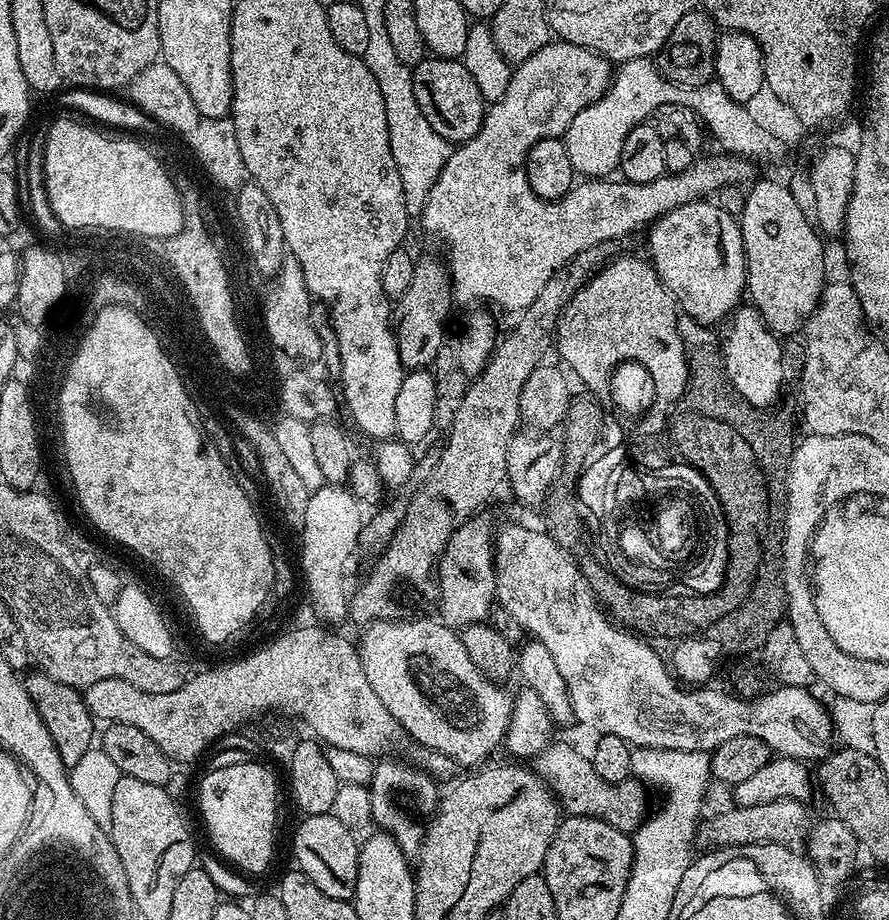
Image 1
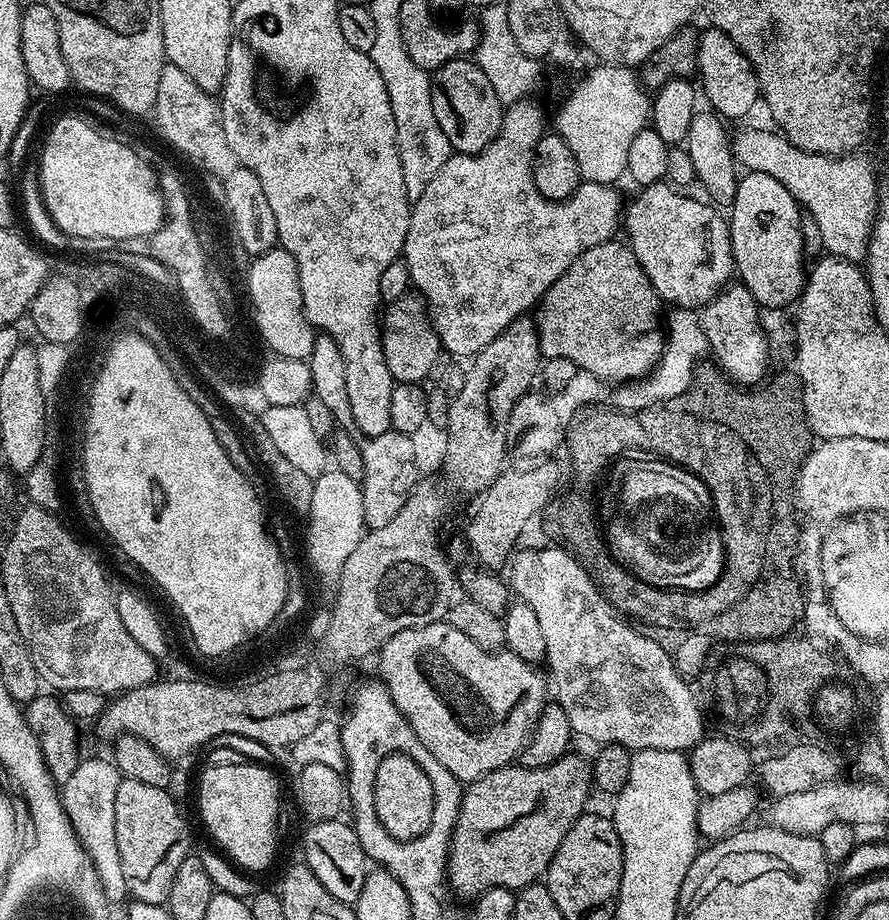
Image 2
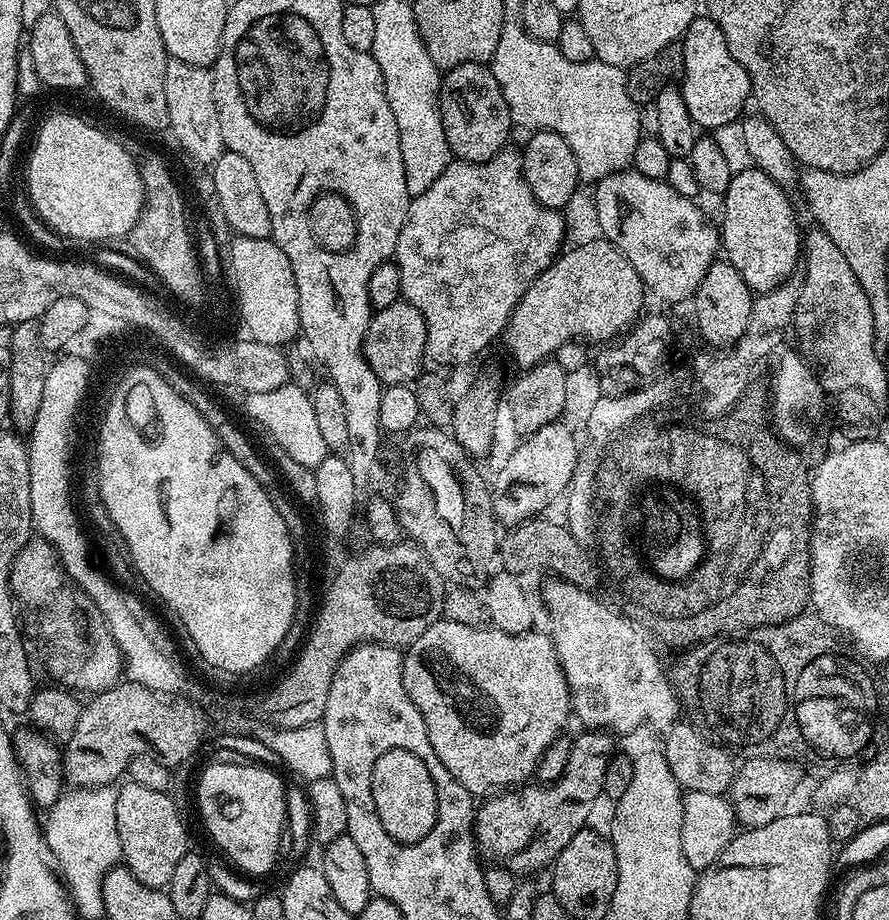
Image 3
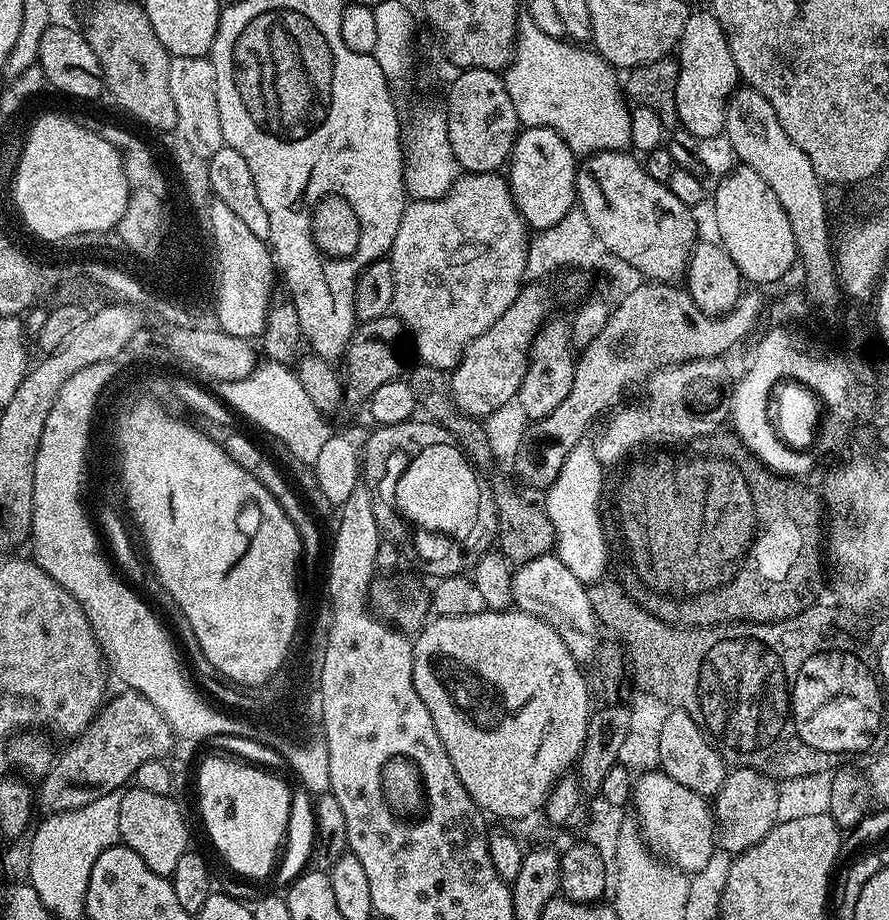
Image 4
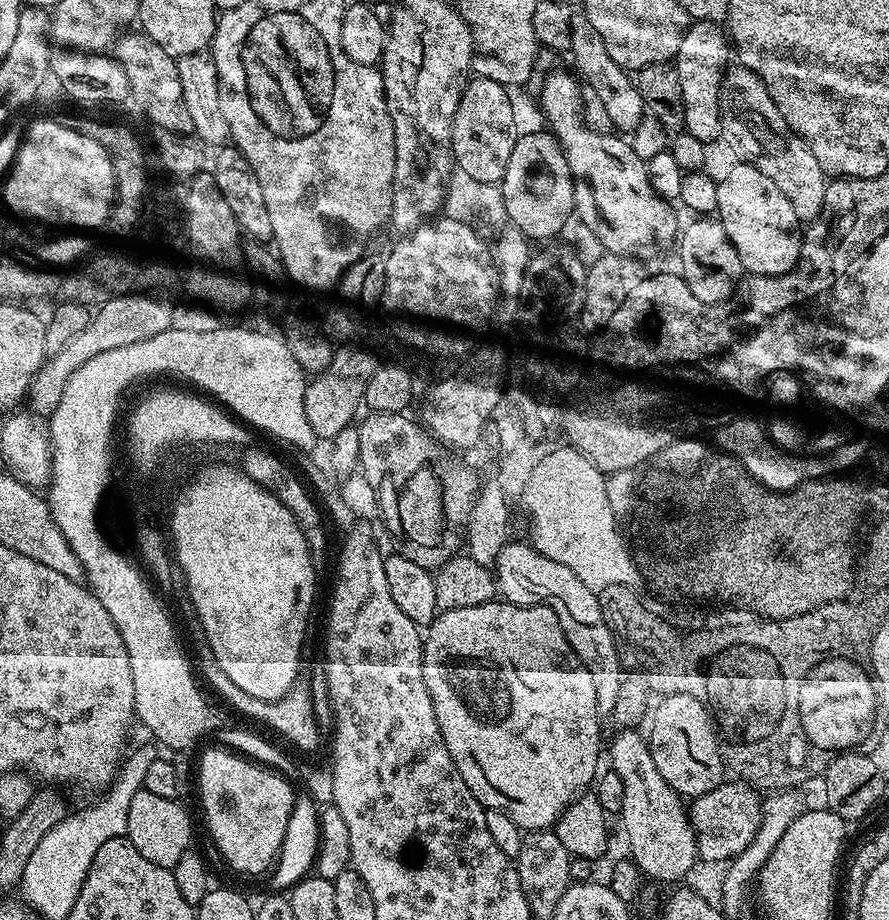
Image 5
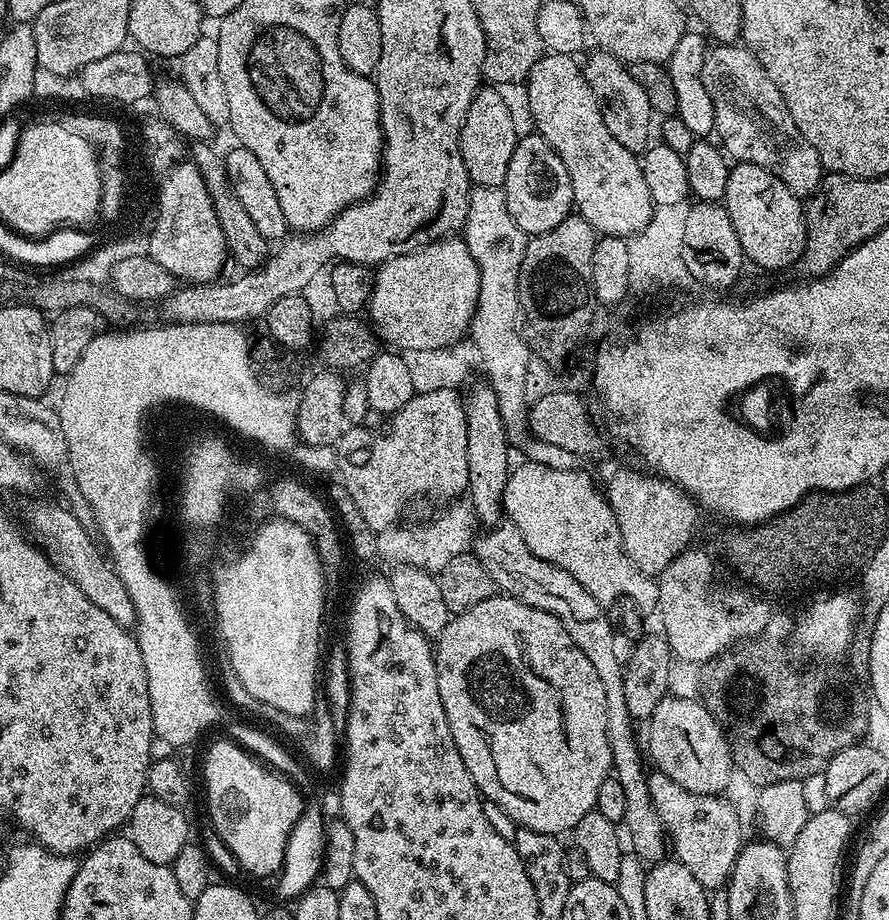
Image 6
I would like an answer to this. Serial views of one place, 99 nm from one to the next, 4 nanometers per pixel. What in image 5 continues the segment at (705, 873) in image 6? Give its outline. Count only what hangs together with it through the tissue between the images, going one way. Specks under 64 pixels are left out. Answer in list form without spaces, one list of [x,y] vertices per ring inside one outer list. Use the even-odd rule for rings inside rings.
[[[722,782],[714,790],[695,797],[690,804],[692,829],[696,832],[696,850],[701,860],[729,862],[750,845],[759,828],[761,801],[749,785],[743,782]]]

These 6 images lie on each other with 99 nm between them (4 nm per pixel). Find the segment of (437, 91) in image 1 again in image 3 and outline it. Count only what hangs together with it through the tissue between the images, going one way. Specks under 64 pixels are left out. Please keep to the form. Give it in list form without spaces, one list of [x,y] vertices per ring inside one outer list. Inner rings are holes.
[[[466,62],[443,73],[440,81],[440,117],[446,130],[448,149],[456,160],[481,164],[505,151],[508,135],[514,132],[512,115],[502,98],[498,78],[488,64]]]

